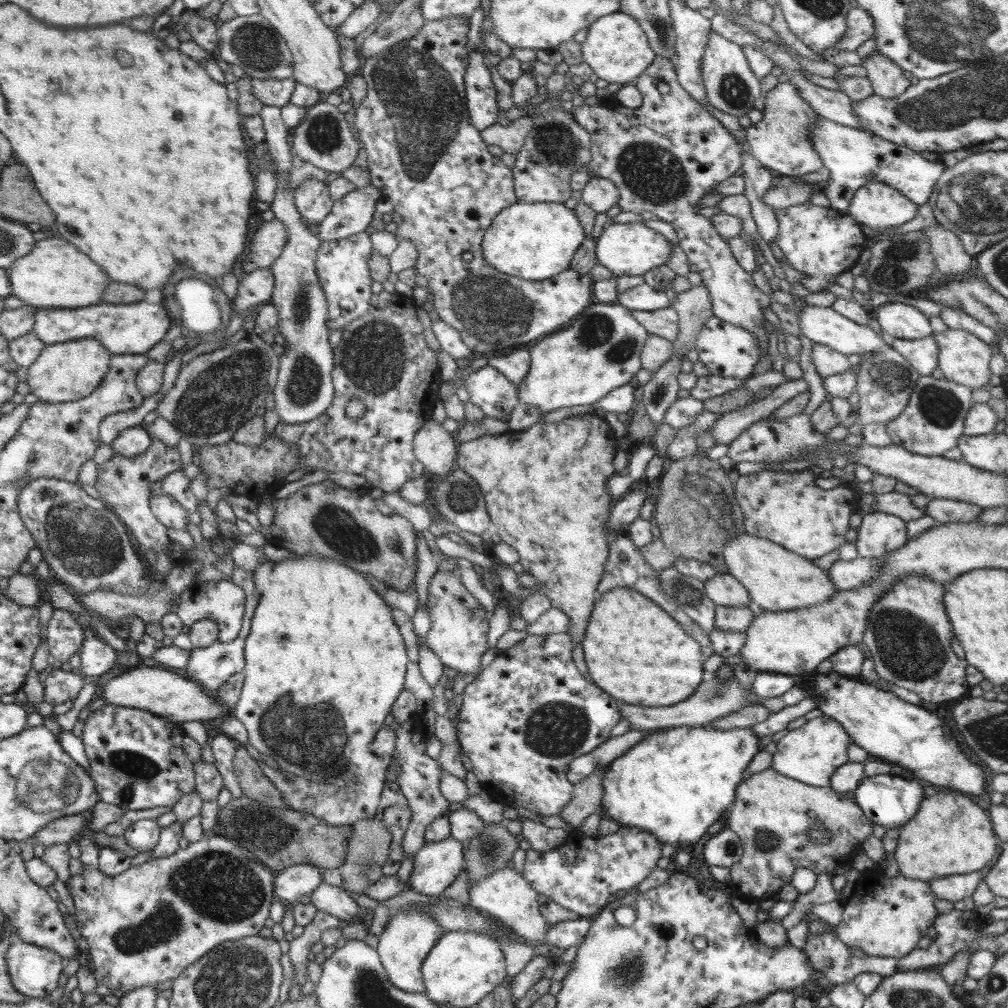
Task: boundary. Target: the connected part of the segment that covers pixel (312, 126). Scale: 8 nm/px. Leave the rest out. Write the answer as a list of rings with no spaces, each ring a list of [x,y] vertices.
[[[319,102],[306,110],[302,122],[291,130],[294,154],[324,172],[344,172],[346,168],[350,168],[360,148],[348,124],[349,116],[339,112],[336,106],[324,102]]]

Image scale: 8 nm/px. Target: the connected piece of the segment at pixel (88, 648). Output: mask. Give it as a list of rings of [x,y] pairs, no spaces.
[[[94,632],[86,634],[78,651],[81,658],[79,672],[85,679],[100,677],[116,666],[117,651],[96,636]]]

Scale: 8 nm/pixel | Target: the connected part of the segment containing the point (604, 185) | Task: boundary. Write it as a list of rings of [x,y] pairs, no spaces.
[[[592,177],[580,192],[581,202],[597,213],[607,212],[618,204],[618,188],[608,178]]]

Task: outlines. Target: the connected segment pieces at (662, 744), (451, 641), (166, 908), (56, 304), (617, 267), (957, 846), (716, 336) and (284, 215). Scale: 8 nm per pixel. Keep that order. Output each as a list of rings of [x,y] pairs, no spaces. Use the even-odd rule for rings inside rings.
[[[809,694],[798,704],[782,706],[764,722],[749,728],[716,731],[711,727],[682,726],[651,732],[605,768],[601,808],[618,826],[650,832],[663,845],[680,848],[697,842],[733,806],[744,770],[766,740],[815,708],[818,700]]]
[[[437,571],[428,588],[428,610],[430,610],[430,631],[426,633],[426,646],[440,658],[444,666],[450,666],[469,679],[476,676],[482,655],[488,650],[488,620],[491,616],[463,586],[461,578],[452,572]]]
[[[85,829],[85,832],[82,832],[82,836],[77,838],[77,841],[80,845],[79,859],[82,865],[84,865],[84,872],[78,874],[78,876],[71,876],[66,886],[68,886],[77,910],[77,929],[82,934],[82,939],[86,939],[88,945],[90,945],[88,956],[85,956],[83,961],[90,966],[99,984],[104,984],[104,986],[113,990],[121,990],[125,994],[136,988],[143,988],[144,986],[156,988],[161,983],[164,983],[164,981],[170,979],[174,981],[190,964],[196,963],[204,954],[213,950],[217,945],[227,941],[258,935],[263,929],[266,919],[269,917],[270,905],[276,900],[273,886],[275,872],[265,867],[258,860],[255,860],[248,852],[248,849],[238,846],[234,841],[220,834],[214,834],[211,837],[205,837],[198,841],[180,845],[180,848],[170,856],[150,859],[140,864],[138,868],[131,866],[127,871],[120,873],[118,876],[106,876],[104,872],[100,872],[100,868],[98,868],[100,847],[92,840],[91,833],[87,829]]]
[[[54,234],[35,242],[26,256],[16,259],[6,270],[12,284],[11,295],[37,309],[80,308],[98,304],[103,302],[104,287],[110,281],[96,264],[92,264],[92,260],[88,260],[88,256]]]
[[[640,222],[612,223],[603,227],[602,234],[595,239],[595,242],[599,264],[611,270],[614,276],[643,276],[646,271],[666,264],[673,245],[664,235]]]
[[[928,794],[914,818],[898,828],[895,858],[902,876],[929,883],[934,878],[982,870],[998,850],[990,818],[974,798],[966,794]]]
[[[714,315],[708,317],[706,323],[700,329],[694,349],[698,353],[699,360],[705,364],[711,374],[722,376],[722,378],[746,379],[753,375],[754,366],[762,360],[760,341],[752,331],[728,323]]]
[[[264,105],[259,116],[265,130],[264,143],[278,166],[276,196],[270,209],[288,231],[288,243],[271,266],[275,285],[270,303],[278,314],[279,334],[286,340],[284,353],[278,359],[278,377],[272,391],[274,412],[280,418],[280,423],[295,425],[319,418],[332,404],[335,394],[331,376],[334,353],[328,341],[331,332],[327,323],[328,301],[320,285],[320,277],[316,274],[316,255],[321,240],[302,224],[301,214],[295,206],[295,192],[288,187],[292,149],[288,144],[290,130],[282,122],[281,108]]]

